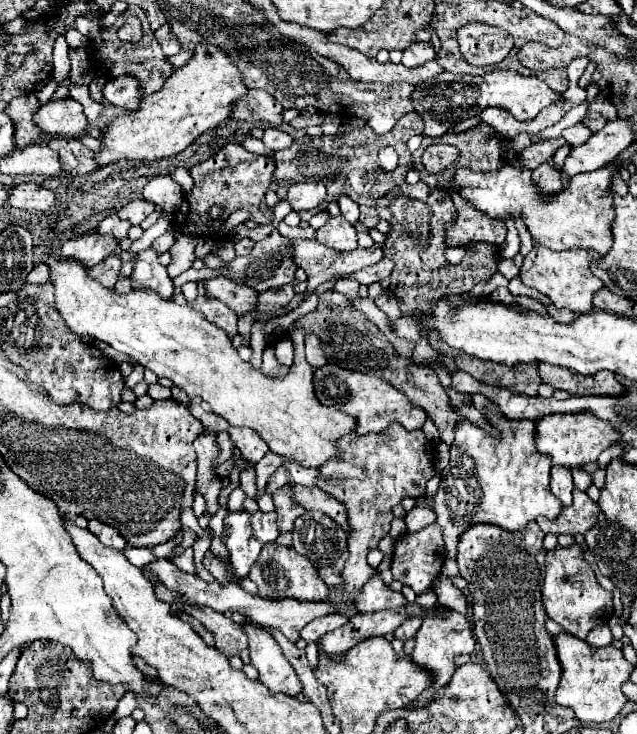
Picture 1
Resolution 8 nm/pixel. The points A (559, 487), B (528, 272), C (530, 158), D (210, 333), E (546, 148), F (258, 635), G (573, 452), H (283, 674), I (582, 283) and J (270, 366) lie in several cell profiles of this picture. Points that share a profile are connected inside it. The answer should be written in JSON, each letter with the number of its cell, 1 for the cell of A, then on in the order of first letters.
{"A":1,"B":2,"C":3,"D":4,"E":3,"F":5,"G":6,"H":5,"I":2,"J":7}

